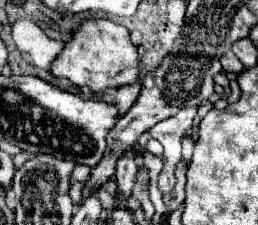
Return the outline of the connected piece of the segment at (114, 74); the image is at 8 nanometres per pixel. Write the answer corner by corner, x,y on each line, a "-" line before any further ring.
92,17
76,29
72,41
66,41
64,51
52,63
52,73
54,77
70,79
78,87
90,87
96,93
122,85
134,85
140,83
138,47
130,41
130,33
126,27
110,19

